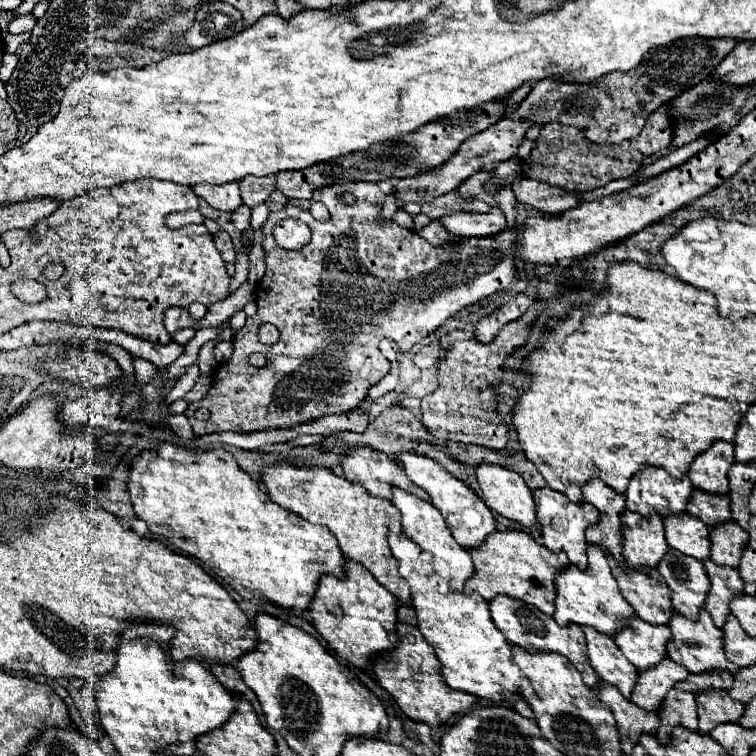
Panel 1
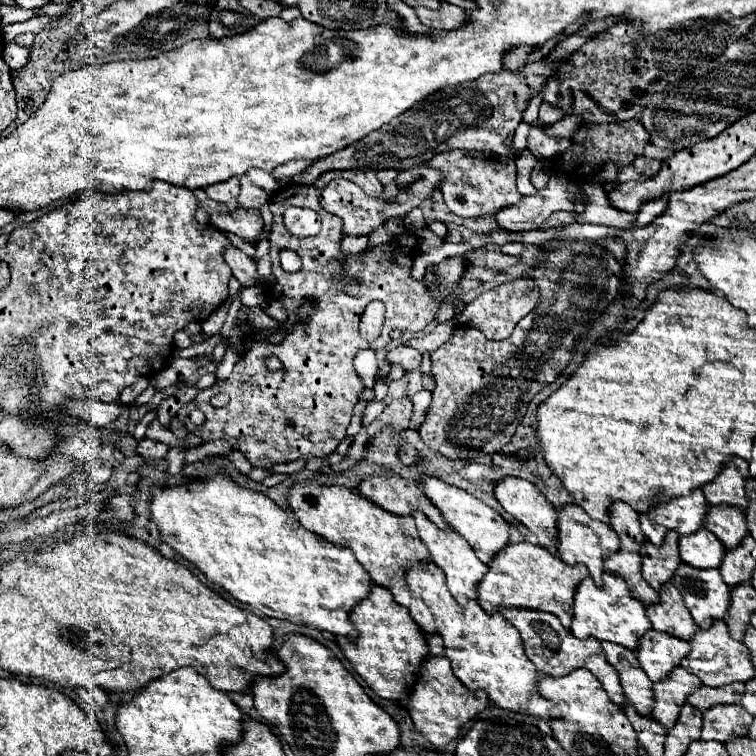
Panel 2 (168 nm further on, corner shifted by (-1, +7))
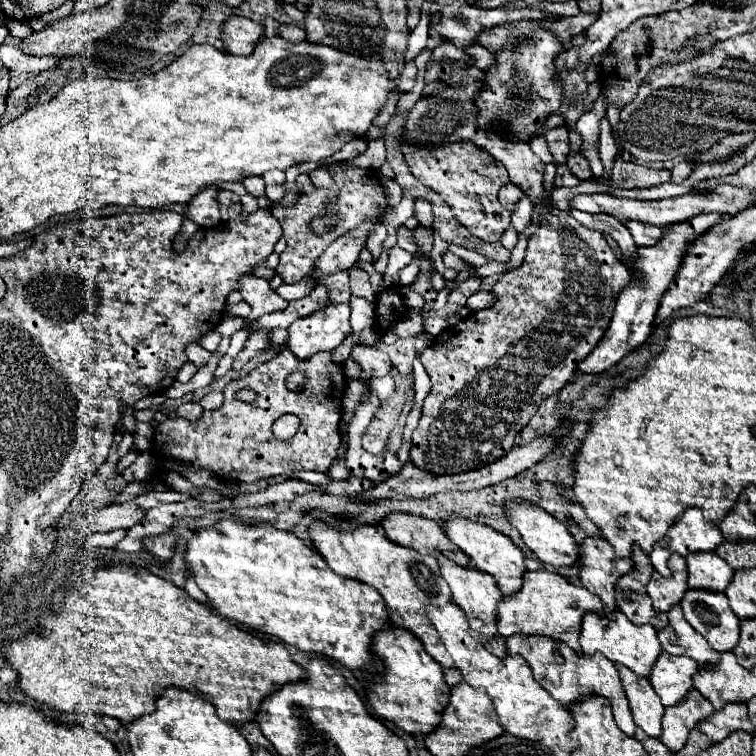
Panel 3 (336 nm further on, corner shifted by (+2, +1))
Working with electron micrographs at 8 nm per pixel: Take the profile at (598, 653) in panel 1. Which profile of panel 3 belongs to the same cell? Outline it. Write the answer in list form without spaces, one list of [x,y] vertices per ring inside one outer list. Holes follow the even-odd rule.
[[[616,664],[616,670],[620,672],[620,680],[626,690],[626,698],[630,702],[630,710],[636,726],[648,732],[648,736],[658,738],[664,706],[656,696],[652,684],[648,684],[648,678],[636,676],[636,672],[632,672],[630,668],[624,668],[622,664]]]

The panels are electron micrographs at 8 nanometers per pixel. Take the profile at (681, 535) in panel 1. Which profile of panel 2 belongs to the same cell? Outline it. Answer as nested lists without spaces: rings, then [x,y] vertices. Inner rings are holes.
[[[699,530],[699,534],[691,534],[687,538],[679,538],[679,550],[685,564],[695,566],[699,570],[719,568],[725,556],[723,544],[709,530]]]

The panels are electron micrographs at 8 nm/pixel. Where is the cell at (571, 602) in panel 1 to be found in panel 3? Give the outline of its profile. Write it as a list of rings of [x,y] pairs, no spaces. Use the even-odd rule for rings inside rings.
[[[620,610],[614,612],[614,620],[608,616],[596,614],[596,612],[586,612],[582,618],[582,634],[580,634],[580,646],[584,654],[594,654],[602,652],[608,660],[624,664],[632,668],[638,676],[648,676],[654,660],[658,658],[662,646],[656,638],[656,630],[650,624],[632,624]]]

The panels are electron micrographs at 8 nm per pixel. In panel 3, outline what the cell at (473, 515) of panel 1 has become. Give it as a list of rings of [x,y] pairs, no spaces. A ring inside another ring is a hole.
[[[450,516],[448,520],[442,520],[442,528],[446,536],[470,558],[470,564],[492,574],[502,594],[514,594],[522,586],[522,574],[526,570],[524,554],[522,550],[506,538],[502,532],[496,532],[494,528],[488,528],[476,520],[468,520],[464,516]]]

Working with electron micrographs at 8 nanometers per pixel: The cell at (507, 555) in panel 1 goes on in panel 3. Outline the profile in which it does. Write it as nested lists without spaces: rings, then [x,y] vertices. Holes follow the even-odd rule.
[[[526,570],[522,576],[522,588],[514,592],[512,596],[502,596],[498,602],[498,618],[496,626],[502,636],[512,636],[512,634],[544,634],[556,640],[566,642],[572,650],[578,654],[580,644],[580,626],[582,626],[582,616],[586,612],[602,612],[602,602],[596,594],[588,592],[584,586],[574,586],[568,582],[564,576],[552,572],[552,570]]]

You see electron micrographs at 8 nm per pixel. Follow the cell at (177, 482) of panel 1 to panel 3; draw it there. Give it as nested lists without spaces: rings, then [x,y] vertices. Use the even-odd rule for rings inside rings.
[[[224,518],[210,528],[196,528],[192,532],[186,546],[186,566],[198,588],[222,616],[246,624],[258,632],[278,636],[286,644],[300,650],[332,656],[350,670],[372,668],[372,634],[388,624],[388,612],[382,596],[368,584],[332,572],[320,552],[308,548],[292,532],[278,530],[270,522],[246,524],[234,518]]]

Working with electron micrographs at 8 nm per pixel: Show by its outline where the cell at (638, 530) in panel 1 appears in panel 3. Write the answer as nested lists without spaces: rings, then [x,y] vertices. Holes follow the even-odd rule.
[[[670,556],[668,568],[672,570],[672,578],[664,578],[658,572],[654,572],[652,580],[646,586],[648,596],[654,602],[656,612],[668,612],[668,608],[672,604],[678,604],[682,600],[684,590],[688,588],[688,584],[686,584],[686,578],[688,578],[686,560],[682,556]]]

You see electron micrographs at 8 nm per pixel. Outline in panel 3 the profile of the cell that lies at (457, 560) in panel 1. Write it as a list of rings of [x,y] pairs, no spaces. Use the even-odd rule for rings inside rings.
[[[436,554],[440,572],[452,590],[452,600],[468,614],[484,624],[496,620],[496,604],[502,598],[502,592],[496,586],[496,580],[478,568],[458,568],[452,560],[446,560],[444,554]]]

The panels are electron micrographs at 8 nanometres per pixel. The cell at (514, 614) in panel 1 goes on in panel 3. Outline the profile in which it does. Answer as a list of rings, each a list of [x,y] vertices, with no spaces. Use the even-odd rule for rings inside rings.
[[[510,636],[506,640],[506,644],[508,644],[508,654],[520,654],[530,664],[538,684],[542,688],[546,688],[560,704],[568,706],[570,702],[578,700],[584,694],[604,696],[612,704],[618,728],[624,734],[634,736],[636,724],[632,720],[630,706],[628,706],[626,694],[624,694],[624,688],[620,684],[620,678],[618,678],[618,670],[606,656],[600,656],[598,652],[592,656],[576,654],[572,648],[568,648],[568,644],[564,644],[560,640],[552,640],[548,636]]]

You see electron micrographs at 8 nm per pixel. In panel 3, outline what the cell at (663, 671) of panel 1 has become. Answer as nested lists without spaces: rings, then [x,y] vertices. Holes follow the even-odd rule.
[[[692,688],[680,704],[666,706],[662,716],[660,742],[666,744],[672,752],[678,752],[686,744],[688,732],[696,726],[696,722],[708,718],[712,712],[712,704],[708,704],[708,700],[704,700],[704,696],[700,696],[700,692]]]

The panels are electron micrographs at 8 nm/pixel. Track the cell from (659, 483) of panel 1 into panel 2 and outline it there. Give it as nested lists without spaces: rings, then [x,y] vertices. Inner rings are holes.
[[[693,490],[691,494],[693,496],[683,496],[663,506],[657,506],[657,510],[651,510],[651,514],[639,516],[643,532],[653,546],[661,546],[669,530],[687,536],[703,528],[709,504],[701,490]]]

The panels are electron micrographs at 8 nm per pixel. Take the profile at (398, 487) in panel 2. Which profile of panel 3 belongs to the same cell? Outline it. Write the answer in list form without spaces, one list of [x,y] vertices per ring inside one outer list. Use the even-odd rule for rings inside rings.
[[[396,512],[388,514],[388,518],[384,518],[380,526],[392,542],[416,548],[422,554],[442,552],[452,562],[460,566],[470,566],[468,556],[460,552],[460,548],[456,548],[452,540],[448,540],[440,524],[436,524],[434,520],[424,520],[424,516],[412,516],[408,512]]]

